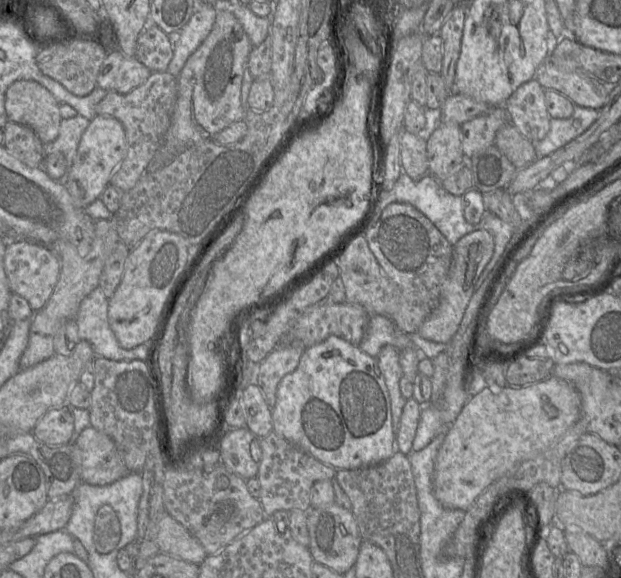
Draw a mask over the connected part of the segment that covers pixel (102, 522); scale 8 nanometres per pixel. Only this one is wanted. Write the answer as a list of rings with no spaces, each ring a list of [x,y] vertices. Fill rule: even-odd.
[[[102,505],[94,521],[94,545],[100,553],[107,554],[115,549],[121,537],[120,523],[110,505]]]

